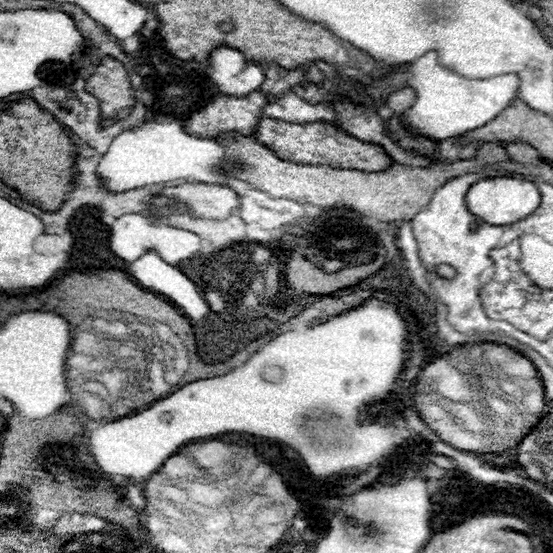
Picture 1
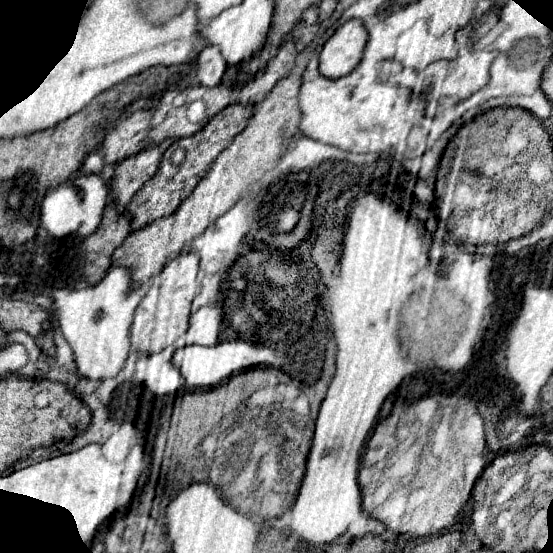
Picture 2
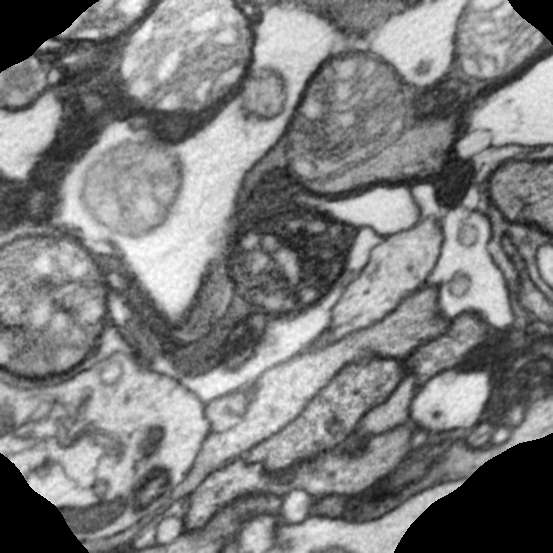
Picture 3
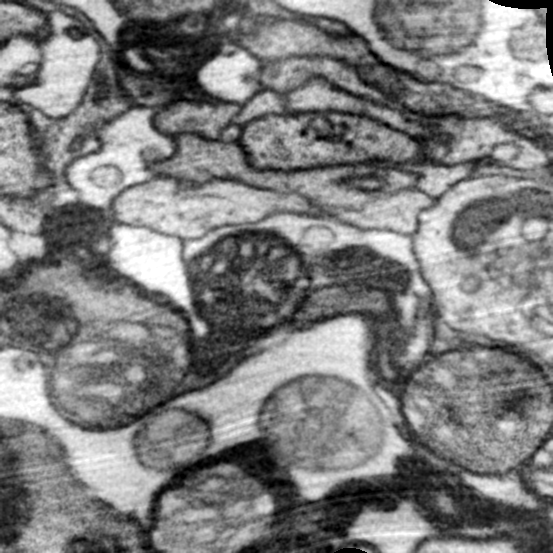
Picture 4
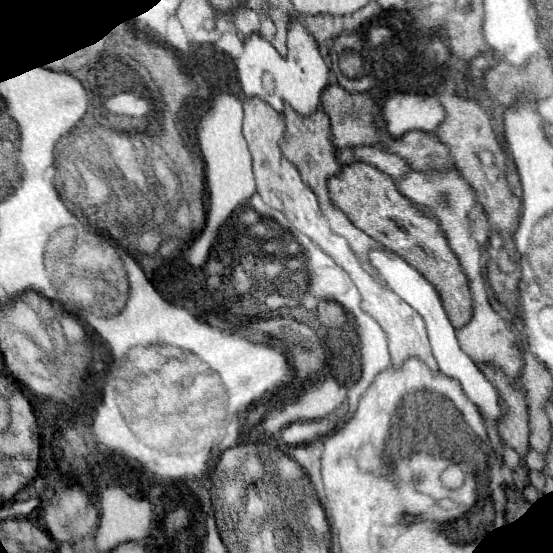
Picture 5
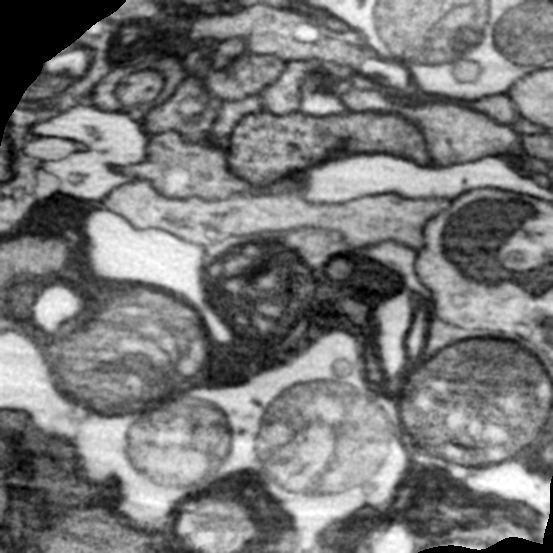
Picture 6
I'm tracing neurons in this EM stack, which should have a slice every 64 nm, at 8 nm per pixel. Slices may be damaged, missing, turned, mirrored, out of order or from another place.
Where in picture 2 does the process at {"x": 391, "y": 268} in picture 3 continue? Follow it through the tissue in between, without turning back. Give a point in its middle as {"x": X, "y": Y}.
{"x": 160, "y": 319}

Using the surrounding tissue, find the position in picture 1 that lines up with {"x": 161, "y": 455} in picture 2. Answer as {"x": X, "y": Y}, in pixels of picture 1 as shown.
{"x": 59, "y": 283}

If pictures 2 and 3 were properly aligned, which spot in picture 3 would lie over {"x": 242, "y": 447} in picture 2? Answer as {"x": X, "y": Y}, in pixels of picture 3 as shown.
{"x": 367, "y": 123}

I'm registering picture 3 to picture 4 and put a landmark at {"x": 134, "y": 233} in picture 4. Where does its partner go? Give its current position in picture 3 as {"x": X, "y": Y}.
{"x": 413, "y": 214}

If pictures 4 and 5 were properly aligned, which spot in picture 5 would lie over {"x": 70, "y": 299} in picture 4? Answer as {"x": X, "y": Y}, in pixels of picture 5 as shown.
{"x": 163, "y": 108}

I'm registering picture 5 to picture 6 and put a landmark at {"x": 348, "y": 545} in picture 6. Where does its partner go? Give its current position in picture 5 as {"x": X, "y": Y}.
{"x": 99, "y": 485}

